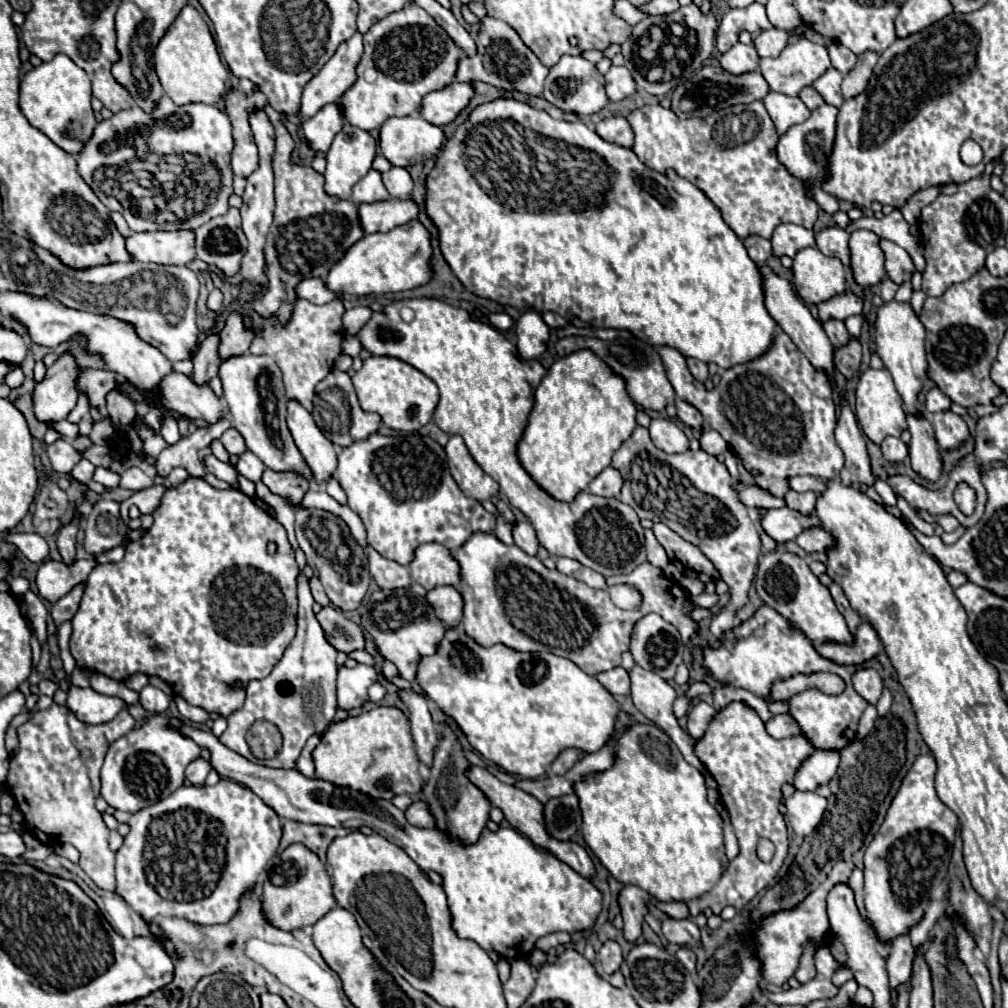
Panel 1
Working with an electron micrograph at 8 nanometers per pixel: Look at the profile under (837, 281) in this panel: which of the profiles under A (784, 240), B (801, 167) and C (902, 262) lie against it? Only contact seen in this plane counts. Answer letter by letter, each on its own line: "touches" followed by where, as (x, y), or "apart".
A: touches (802, 249)
B: apart
C: apart

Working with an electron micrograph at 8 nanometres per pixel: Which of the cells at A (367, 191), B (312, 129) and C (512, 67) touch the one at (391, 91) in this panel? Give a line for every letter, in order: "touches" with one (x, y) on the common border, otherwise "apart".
A: apart
B: touches (340, 112)
C: touches (455, 69)

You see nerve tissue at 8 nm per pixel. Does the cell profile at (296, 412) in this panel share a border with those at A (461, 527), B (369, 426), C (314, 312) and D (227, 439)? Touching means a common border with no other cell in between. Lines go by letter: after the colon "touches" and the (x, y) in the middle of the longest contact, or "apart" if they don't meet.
A: touches (336, 463)
B: touches (321, 430)
C: touches (300, 404)
D: apart

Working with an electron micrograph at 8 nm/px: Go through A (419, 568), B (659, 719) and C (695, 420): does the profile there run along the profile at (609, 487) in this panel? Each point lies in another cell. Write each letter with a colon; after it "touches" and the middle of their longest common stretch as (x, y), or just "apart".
A: apart
B: apart
C: apart

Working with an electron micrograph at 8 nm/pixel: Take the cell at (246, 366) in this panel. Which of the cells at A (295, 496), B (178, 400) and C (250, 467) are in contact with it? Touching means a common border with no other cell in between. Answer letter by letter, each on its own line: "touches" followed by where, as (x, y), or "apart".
A: touches (291, 469)
B: touches (225, 407)
C: touches (258, 457)

